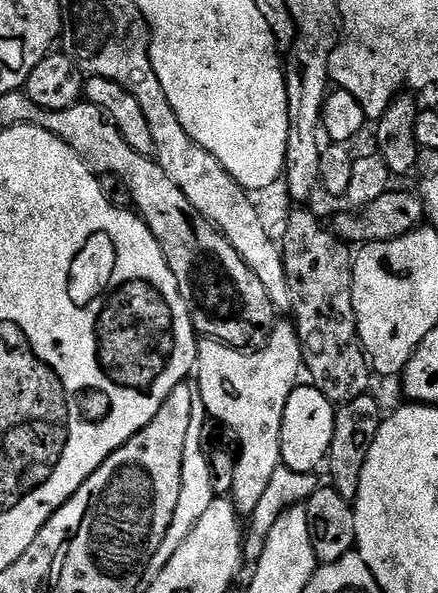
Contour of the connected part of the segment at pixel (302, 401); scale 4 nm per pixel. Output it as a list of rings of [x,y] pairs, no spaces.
[[[299,383],[288,403],[284,403],[284,419],[280,423],[282,465],[294,473],[313,474],[329,458],[332,435],[336,431],[336,406],[313,383]]]

